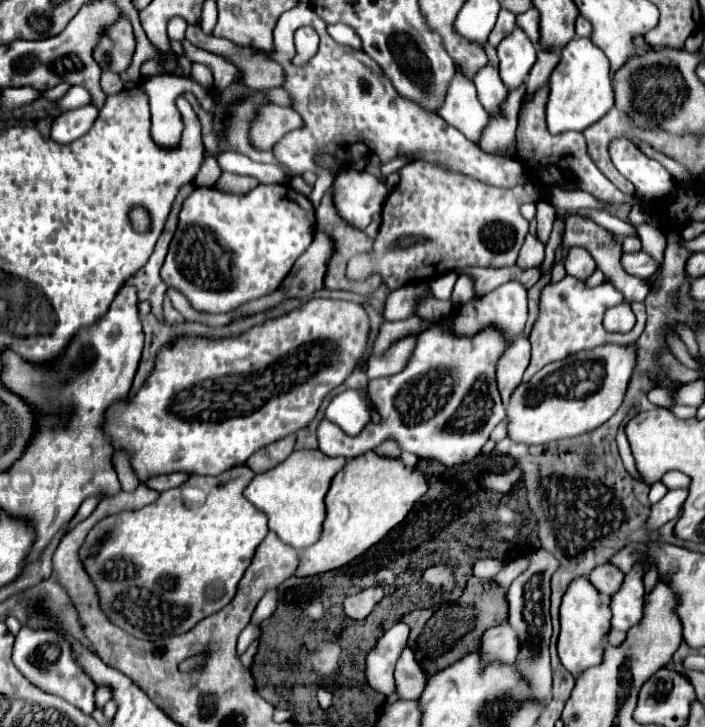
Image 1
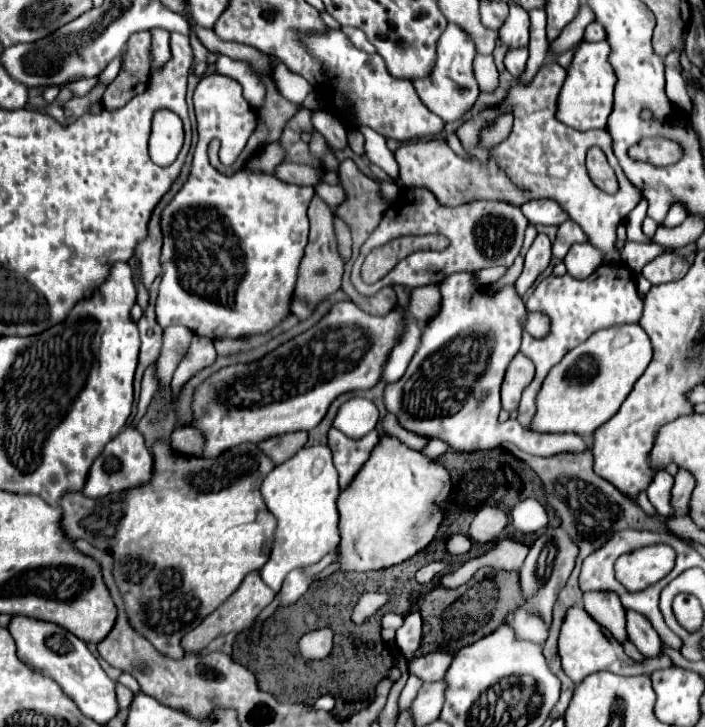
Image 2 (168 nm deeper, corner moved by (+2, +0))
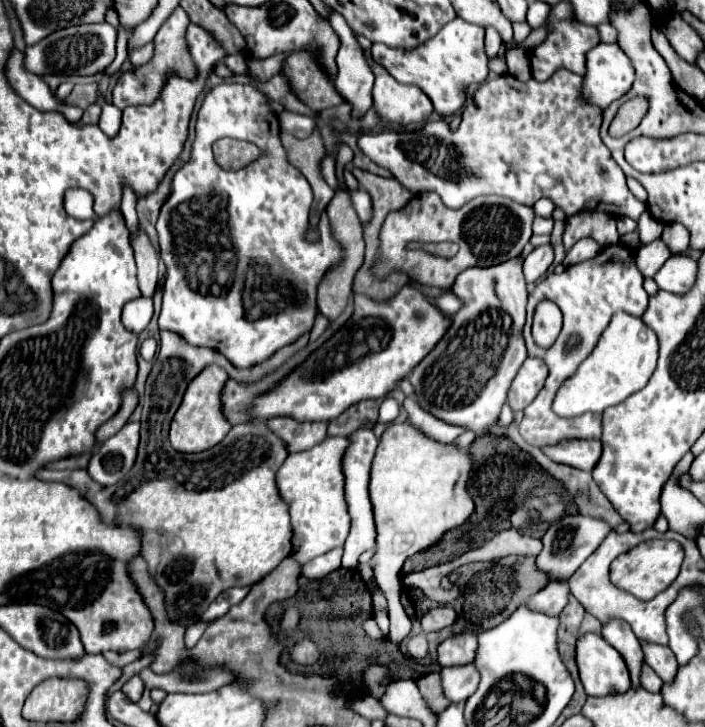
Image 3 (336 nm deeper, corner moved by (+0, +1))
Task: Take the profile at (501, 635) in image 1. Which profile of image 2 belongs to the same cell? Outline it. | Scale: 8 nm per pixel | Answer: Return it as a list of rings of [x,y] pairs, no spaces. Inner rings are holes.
[[[525,608],[513,610],[505,622],[509,622],[509,626],[513,626],[517,638],[521,638],[521,640],[529,640],[529,642],[537,642],[537,644],[543,644],[547,640],[545,622],[537,616],[529,616],[529,612]]]

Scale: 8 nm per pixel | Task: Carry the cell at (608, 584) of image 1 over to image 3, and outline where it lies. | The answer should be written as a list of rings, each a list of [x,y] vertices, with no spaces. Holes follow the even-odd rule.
[[[609,621],[607,625],[603,625],[603,637],[607,643],[611,643],[621,657],[627,663],[627,669],[631,673],[631,687],[639,689],[641,681],[641,665],[643,661],[643,649],[641,643],[637,641],[637,637],[631,633],[631,627],[625,621]]]

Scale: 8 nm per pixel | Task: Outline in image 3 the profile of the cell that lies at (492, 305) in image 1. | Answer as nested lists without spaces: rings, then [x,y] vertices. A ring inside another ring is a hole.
[[[543,245],[543,247],[535,247],[523,263],[523,271],[525,271],[525,279],[527,283],[535,283],[539,281],[545,271],[549,269],[549,265],[553,263],[553,247],[551,245]]]

